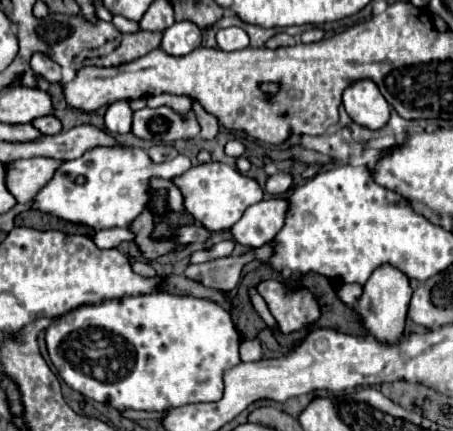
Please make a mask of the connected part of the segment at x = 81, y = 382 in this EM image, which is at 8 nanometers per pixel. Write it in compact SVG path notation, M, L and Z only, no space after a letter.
M147 293L147 295L137 295L137 297L121 297L121 299L113 299L113 301L103 301L99 305L85 305L81 309L69 311L67 315L59 317L47 331L45 331L45 341L47 341L47 351L51 357L51 363L57 367L57 373L61 375L61 379L75 391L79 391L81 395L107 403L119 411L125 409L135 409L135 411L167 411L171 407L181 407L181 405L189 405L189 403L213 403L221 399L221 393L225 389L223 383L223 373L225 369L231 369L233 365L239 365L239 343L241 337L235 331L233 323L231 323L231 315L225 307L221 307L219 303L211 301L211 299L199 299L199 297L189 297L189 295L171 295L171 293Z

